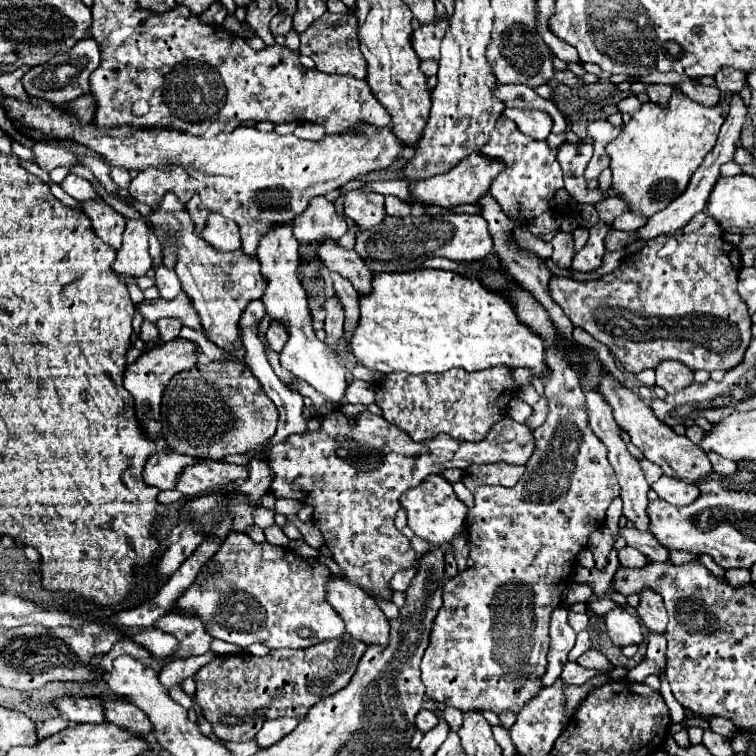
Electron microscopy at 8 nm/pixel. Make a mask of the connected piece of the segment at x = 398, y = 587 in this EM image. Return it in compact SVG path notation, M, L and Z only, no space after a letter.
M420 559L414 563L414 567L410 567L410 569L406 569L406 571L398 571L398 575L394 575L394 577L392 577L390 587L392 587L394 591L406 591L406 589L410 587L410 581L412 581L412 579L414 579L414 575L416 575L418 563L420 563Z

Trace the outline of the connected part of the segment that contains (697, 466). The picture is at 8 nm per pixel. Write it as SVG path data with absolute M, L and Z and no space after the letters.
M604 375L600 379L598 389L604 395L604 399L610 403L610 407L614 409L616 423L630 435L630 441L644 453L644 457L648 461L662 467L664 475L686 481L686 483L696 483L698 479L702 479L704 475L708 475L712 471L712 465L710 465L706 453L698 445L694 445L686 435L678 435L678 433L674 433L674 429L670 429L668 425L658 421L656 415L652 413L652 409L628 387L624 387L618 381L614 381L612 377Z

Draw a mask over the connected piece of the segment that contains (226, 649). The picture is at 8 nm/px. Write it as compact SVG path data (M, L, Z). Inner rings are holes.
M214 639L210 649L212 649L214 653L218 653L218 655L230 655L230 653L240 653L240 651L242 651L238 645L232 645L232 643L224 643L224 641L220 641L220 639Z

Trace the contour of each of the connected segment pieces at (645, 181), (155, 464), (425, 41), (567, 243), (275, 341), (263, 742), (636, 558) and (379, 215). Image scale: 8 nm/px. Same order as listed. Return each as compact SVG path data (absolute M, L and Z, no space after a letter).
M678 91L672 95L668 109L644 103L624 125L622 135L606 147L612 169L612 189L618 193L616 197L628 205L632 215L640 217L650 217L668 207L682 195L690 177L714 147L722 123L720 105L702 107Z
M156 453L146 461L144 481L158 489L174 489L178 483L178 475L182 475L184 467L194 465L198 459L180 453Z
M434 21L430 25L420 25L418 29L414 29L412 35L412 47L416 51L416 55L426 61L438 61L438 51L440 51L440 43L448 31L448 21Z
M558 231L558 233L554 235L554 239L552 239L552 247L554 247L552 261L554 261L558 267L570 267L570 261L572 261L572 255L574 255L572 233Z
M272 321L270 323L270 327L268 327L268 333L266 333L266 337L268 337L268 343L270 343L270 347L274 349L274 351L282 351L282 347L286 345L286 339L288 339L288 331L286 331L286 327L282 325L282 323L278 323L278 321Z
M282 717L282 719L266 719L262 729L256 735L256 741L260 747L270 747L274 743L278 743L282 737L286 737L290 731L294 731L294 727L298 727L300 719L294 717Z
M624 547L620 553L618 553L618 559L620 559L620 565L622 567L644 567L648 563L646 555L642 555L638 549L634 547Z
M348 191L344 195L344 213L352 219L360 231L368 231L370 227L378 227L382 219L386 219L384 195L370 191Z

